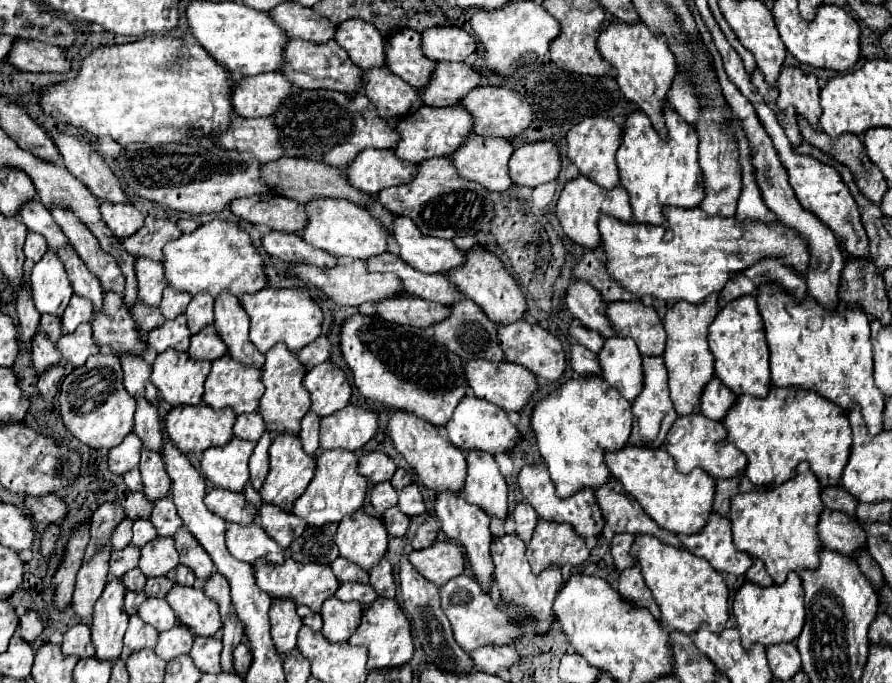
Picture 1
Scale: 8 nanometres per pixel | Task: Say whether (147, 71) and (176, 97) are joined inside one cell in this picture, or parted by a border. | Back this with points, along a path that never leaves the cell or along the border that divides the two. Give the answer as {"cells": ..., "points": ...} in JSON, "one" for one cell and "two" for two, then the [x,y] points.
{"cells":"one","points":[[159,91]]}

